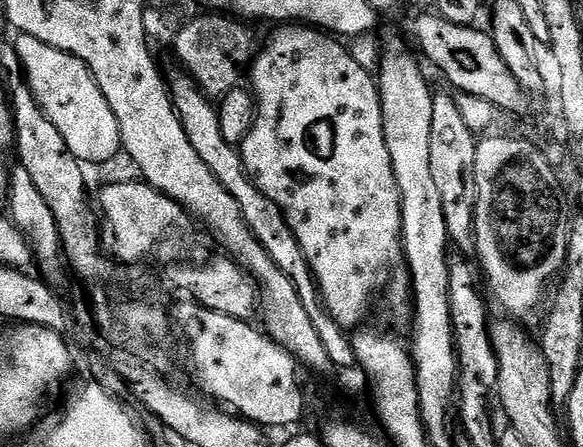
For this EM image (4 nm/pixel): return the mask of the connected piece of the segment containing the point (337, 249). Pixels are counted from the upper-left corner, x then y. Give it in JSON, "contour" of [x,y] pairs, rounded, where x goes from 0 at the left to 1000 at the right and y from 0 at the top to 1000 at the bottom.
{"contour":[[[482,58],[475,74],[456,94],[455,101],[446,101],[444,114],[436,123],[431,136],[431,154],[434,152],[434,188],[431,186],[431,204],[437,217],[437,257],[434,262],[434,280],[427,284],[427,298],[415,309],[410,338],[413,345],[413,360],[420,374],[420,387],[427,394],[429,403],[434,405],[434,414],[449,430],[463,447],[465,454],[470,454],[482,472],[487,477],[487,488],[496,501],[496,510],[503,517],[504,532],[511,537],[513,550],[518,555],[520,568],[525,573],[525,582],[530,588],[532,604],[537,609],[537,624],[544,629],[544,638],[549,644],[549,664],[552,682],[556,682],[561,698],[564,698],[568,711],[580,725],[581,732],[590,738],[605,738],[614,729],[624,727],[619,725],[626,716],[626,705],[633,698],[633,687],[640,680],[640,669],[659,649],[660,642],[667,642],[667,671],[676,680],[678,687],[688,689],[703,678],[705,671],[705,638],[702,631],[702,597],[695,593],[695,550],[688,541],[688,430],[681,421],[681,400],[674,387],[674,374],[671,371],[671,353],[667,351],[667,338],[660,324],[660,260],[654,251],[654,208],[647,201],[647,181],[643,177],[642,163],[630,154],[624,154],[621,148],[616,148],[616,141],[609,139],[609,132],[604,128],[600,110],[585,98],[583,87],[573,85],[566,74],[556,67],[545,67],[535,58]]]}

